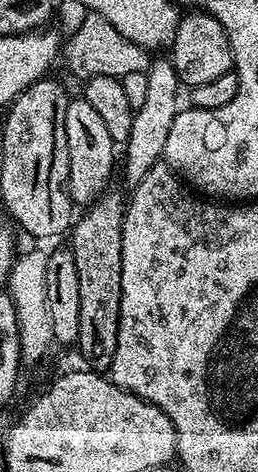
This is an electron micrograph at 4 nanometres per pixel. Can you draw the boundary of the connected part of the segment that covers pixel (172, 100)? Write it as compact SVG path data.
M163 57L163 59L154 58L146 72L148 78L148 91L145 94L145 102L141 107L135 110L132 130L127 142L124 142L125 161L121 163L121 173L129 187L134 187L145 179L145 175L153 168L160 164L162 160L165 142L169 137L169 130L173 125L173 119L180 112L179 89L181 82L176 75L176 69L172 62Z

